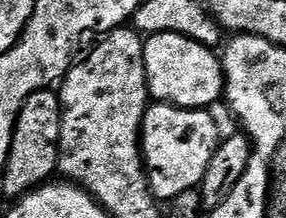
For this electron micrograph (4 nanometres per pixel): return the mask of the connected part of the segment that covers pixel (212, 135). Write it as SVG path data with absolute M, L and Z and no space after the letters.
M153 104L145 111L145 119L141 125L141 157L145 164L145 175L149 181L149 191L158 200L171 200L179 196L179 192L198 189L207 172L207 164L211 164L211 156L217 151L219 133L217 122L209 115L208 109L184 110L181 106Z

